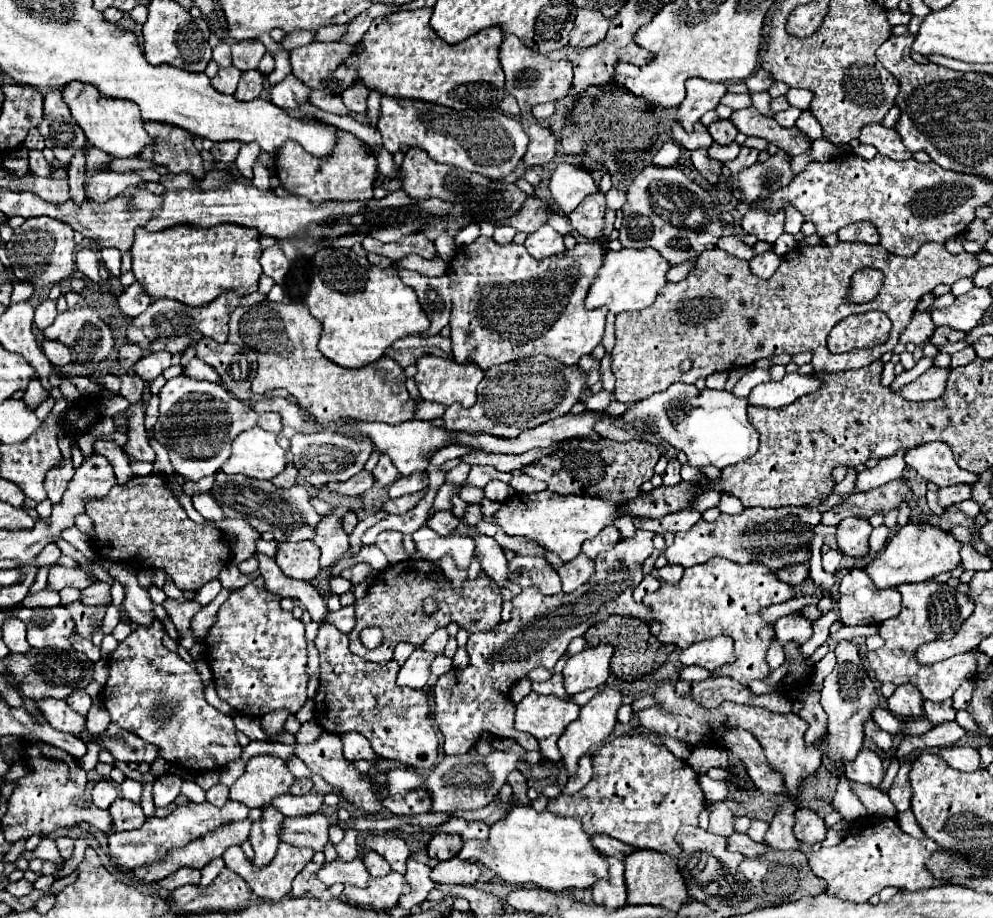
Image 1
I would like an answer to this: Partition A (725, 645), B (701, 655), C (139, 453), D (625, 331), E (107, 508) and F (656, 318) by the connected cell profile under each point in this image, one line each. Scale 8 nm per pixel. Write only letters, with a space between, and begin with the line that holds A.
A B
C
D F
E

